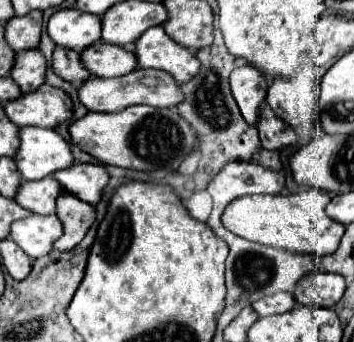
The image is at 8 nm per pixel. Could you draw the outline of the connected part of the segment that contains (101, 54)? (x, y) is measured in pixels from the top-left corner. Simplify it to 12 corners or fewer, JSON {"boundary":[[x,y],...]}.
{"boundary":[[105,41],[89,45],[81,63],[97,77],[137,67],[133,51]]}

